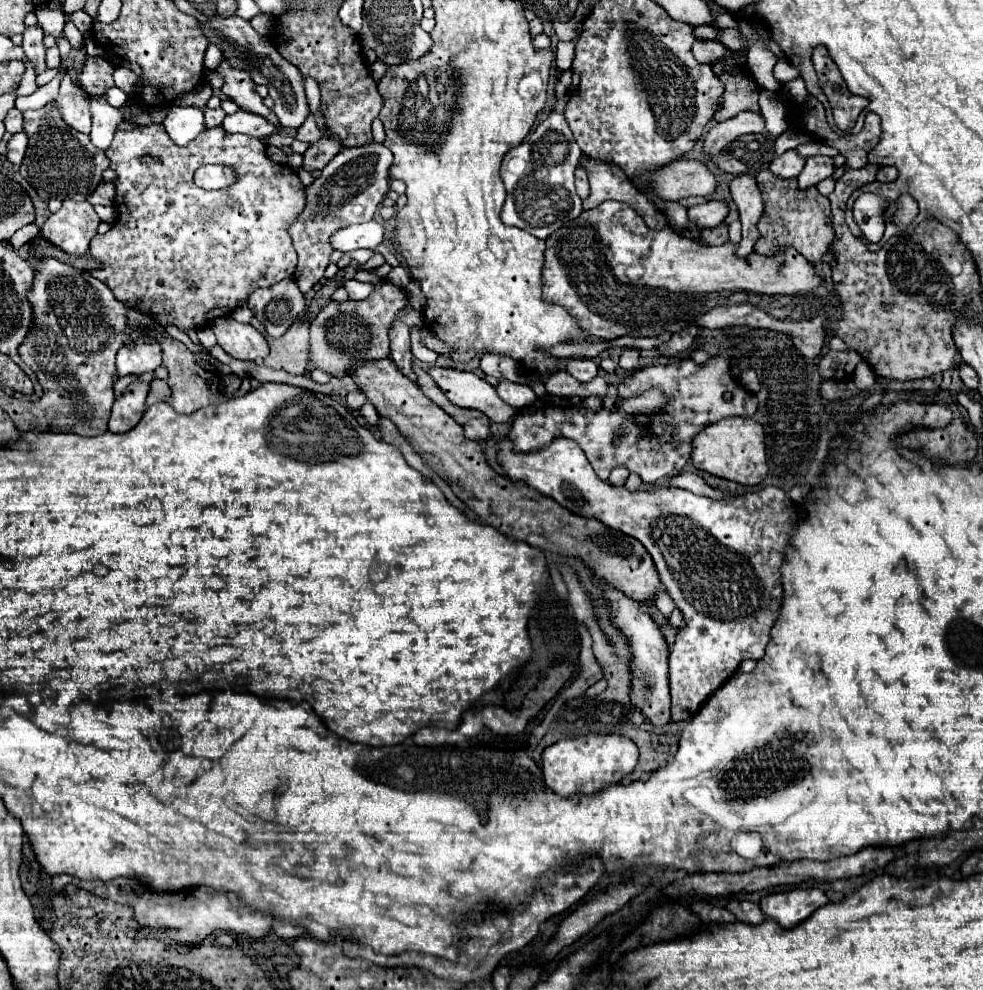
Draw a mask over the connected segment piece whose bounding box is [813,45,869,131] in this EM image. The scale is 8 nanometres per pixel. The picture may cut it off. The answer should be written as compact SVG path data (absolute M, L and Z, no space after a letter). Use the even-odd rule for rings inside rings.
M819 45L813 49L813 65L815 65L817 75L819 75L819 85L831 103L837 127L841 131L853 129L859 113L869 105L869 99L853 95L847 89L835 61L831 59L831 55L827 51L827 47L823 49L823 45Z

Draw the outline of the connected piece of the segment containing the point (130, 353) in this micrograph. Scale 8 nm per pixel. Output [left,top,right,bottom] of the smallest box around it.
[117,337,161,377]

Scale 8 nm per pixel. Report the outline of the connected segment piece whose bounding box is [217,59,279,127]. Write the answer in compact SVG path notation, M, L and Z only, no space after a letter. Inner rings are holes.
M225 59L221 61L217 73L223 77L223 87L221 87L223 95L233 99L241 109L247 109L251 113L259 113L259 115L267 117L275 127L279 127L277 117L271 113L269 107L263 105L263 99L257 95L255 83L249 73L231 67Z

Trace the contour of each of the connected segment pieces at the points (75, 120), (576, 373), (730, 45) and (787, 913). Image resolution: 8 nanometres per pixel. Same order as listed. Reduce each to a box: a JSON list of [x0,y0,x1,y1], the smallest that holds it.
[[55,73,91,133],[565,359,599,381],[719,29,745,53],[761,887,827,927]]

